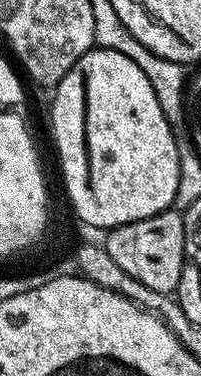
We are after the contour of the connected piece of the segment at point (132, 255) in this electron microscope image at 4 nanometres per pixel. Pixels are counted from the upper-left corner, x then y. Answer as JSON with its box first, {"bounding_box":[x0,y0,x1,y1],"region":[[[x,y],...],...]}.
{"bounding_box":[103,208,184,294],"region":[[[175,208],[163,209],[158,215],[138,219],[134,223],[119,225],[107,230],[103,238],[104,250],[126,271],[134,275],[138,283],[146,283],[159,293],[171,294],[180,288],[180,276],[184,266],[184,215]]]}

